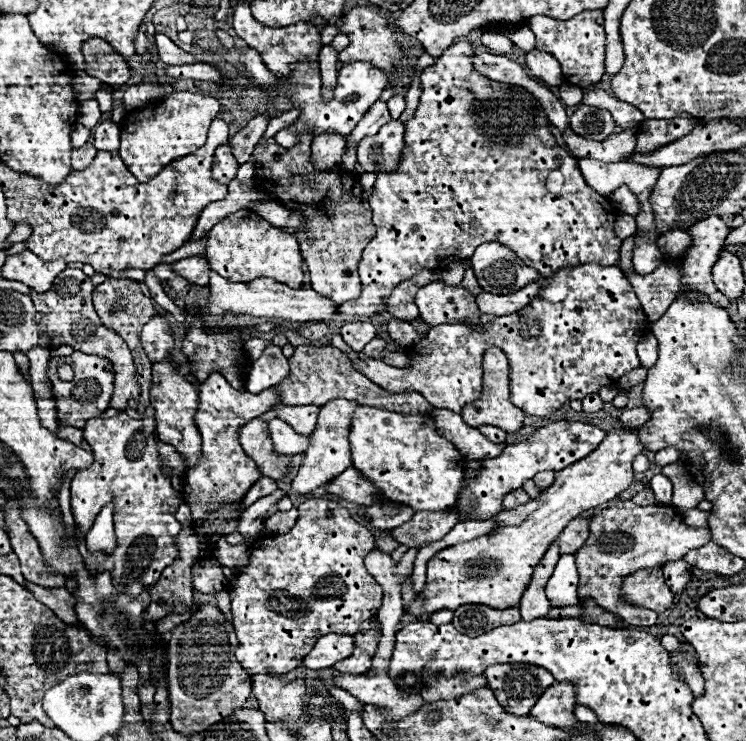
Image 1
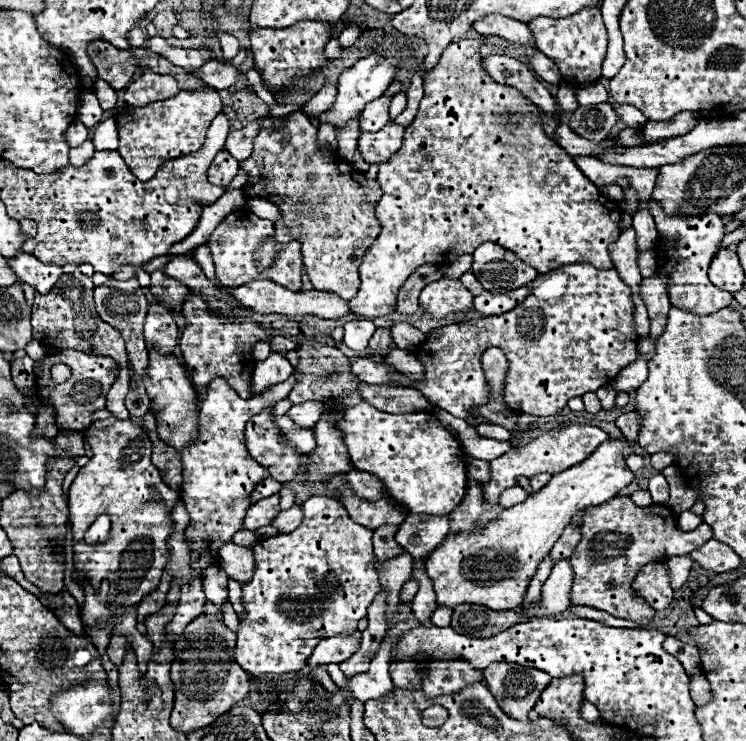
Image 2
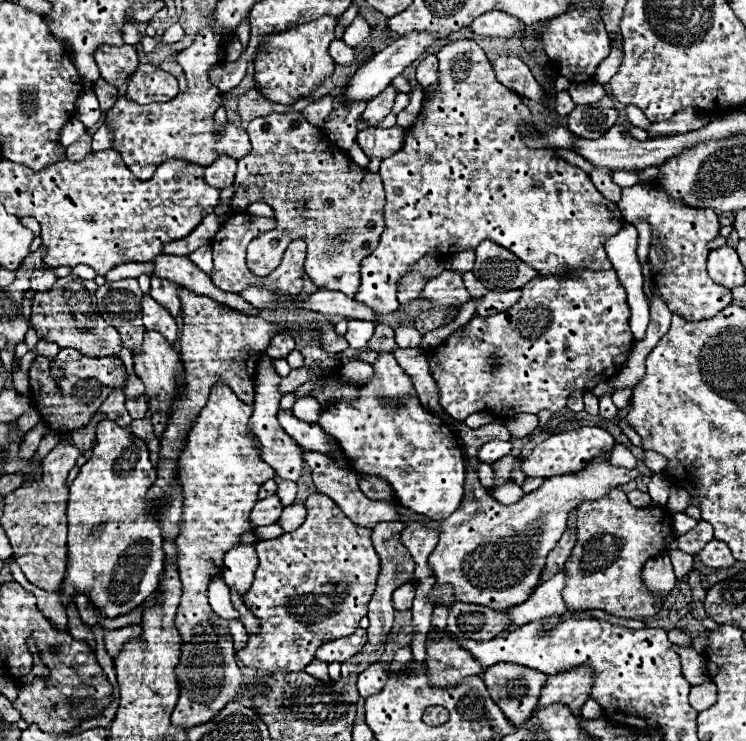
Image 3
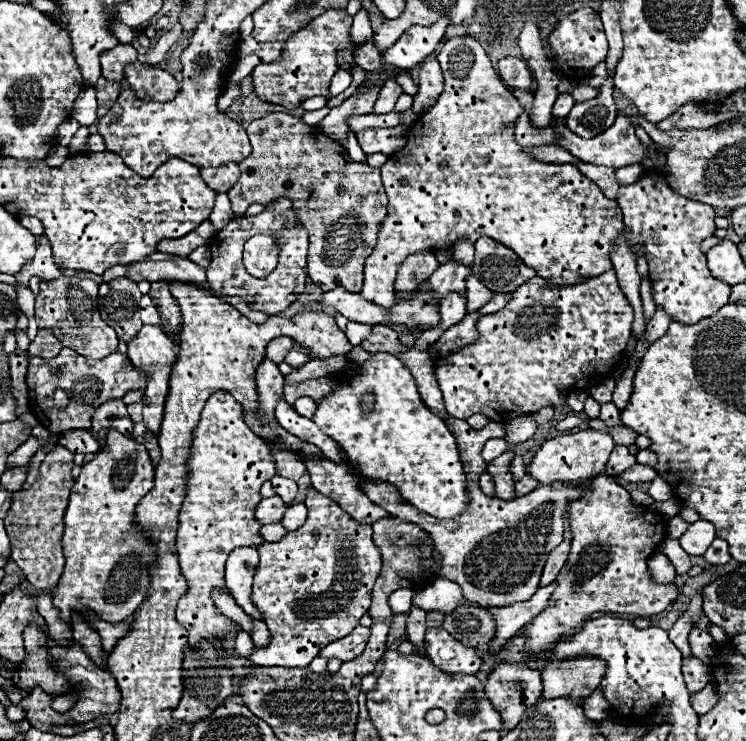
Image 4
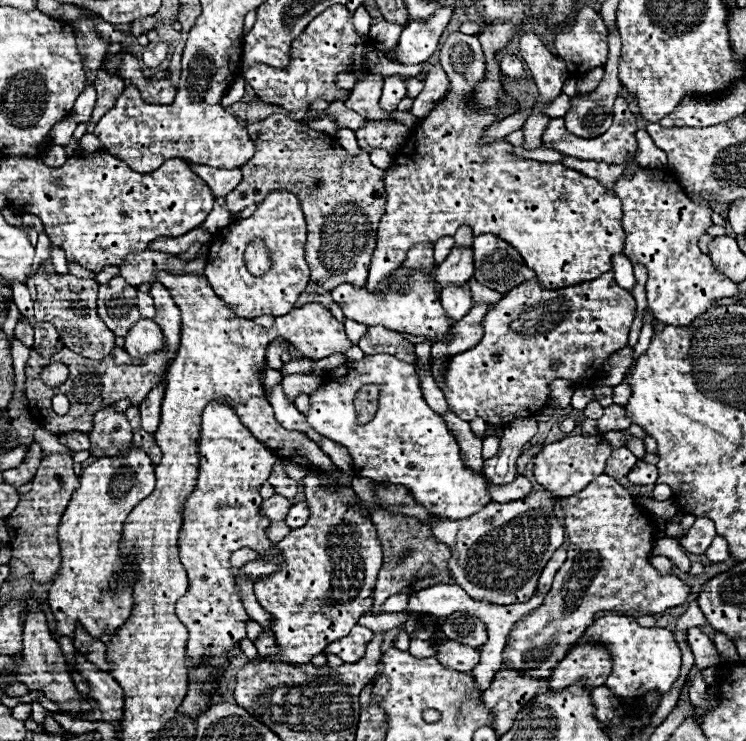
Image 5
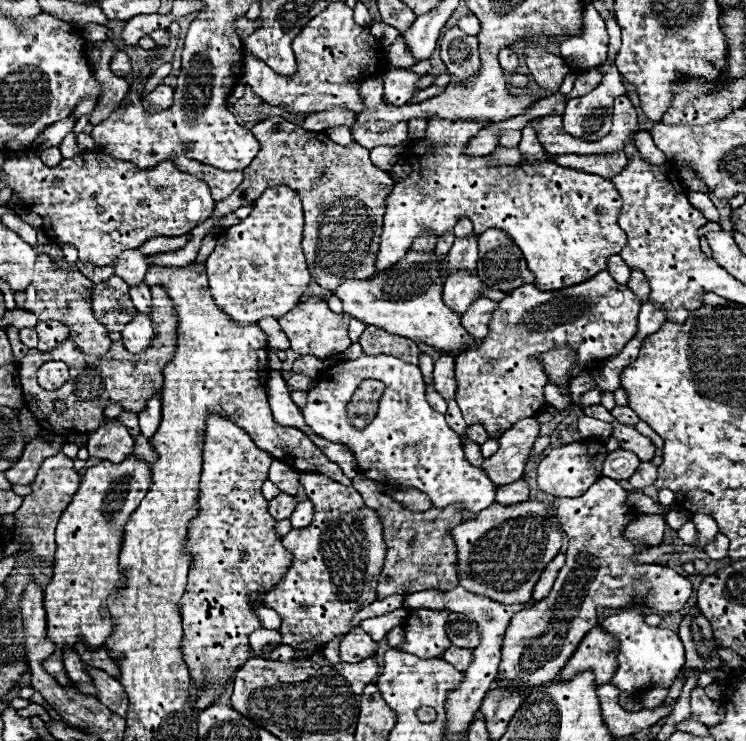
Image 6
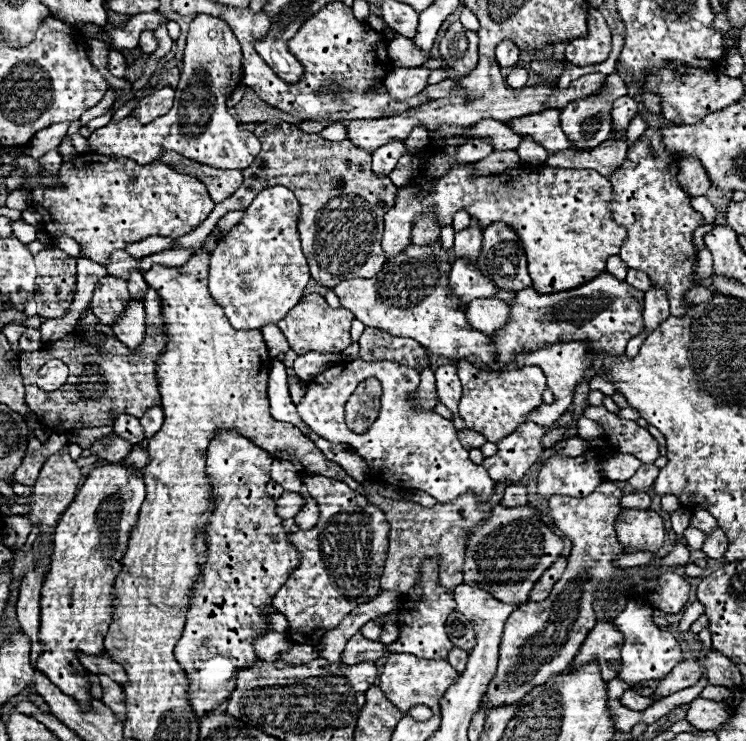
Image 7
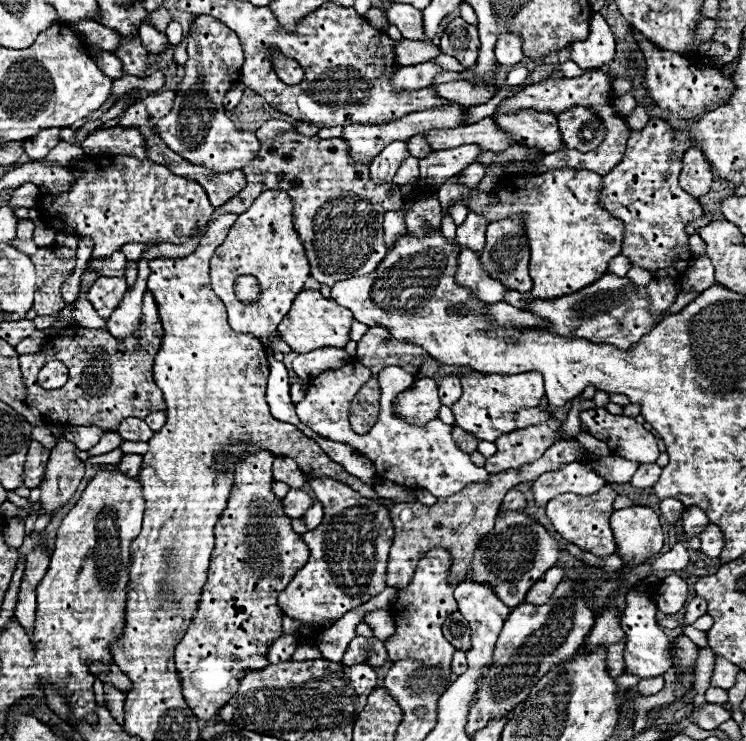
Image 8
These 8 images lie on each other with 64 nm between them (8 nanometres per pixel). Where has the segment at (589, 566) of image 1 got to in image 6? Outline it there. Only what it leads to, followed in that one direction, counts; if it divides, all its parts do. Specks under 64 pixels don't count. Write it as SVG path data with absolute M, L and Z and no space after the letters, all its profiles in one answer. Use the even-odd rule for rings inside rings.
M614 450L606 458L606 466L604 466L606 476L598 478L588 488L588 492L584 492L578 498L556 498L554 500L556 518L560 522L560 528L566 532L566 536L570 540L568 550L566 550L566 564L558 572L550 594L544 600L540 600L538 604L518 612L512 618L512 622L506 630L504 644L502 644L502 662L500 662L500 672L498 672L500 680L516 682L520 686L540 686L548 680L554 680L558 670L574 654L582 636L586 636L596 626L596 608L598 606L600 608L628 608L630 604L646 606L646 598L648 598L648 608L652 608L656 612L676 612L690 598L692 584L686 577L679 575L668 566L638 562L634 556L640 554L642 550L646 550L646 546L624 538L626 526L634 520L634 510L626 504L628 492L624 488L620 488L616 484L616 480L628 480L634 474L634 470L638 468L638 464L640 464L638 456L632 454L630 450ZM708 514L692 516L692 520L694 520L694 524L696 524L696 532L698 532L698 538L696 538L696 542L692 544L692 548L696 548L696 550L704 550L706 542L712 542L714 534L718 534L718 526L716 526L714 518L708 516Z

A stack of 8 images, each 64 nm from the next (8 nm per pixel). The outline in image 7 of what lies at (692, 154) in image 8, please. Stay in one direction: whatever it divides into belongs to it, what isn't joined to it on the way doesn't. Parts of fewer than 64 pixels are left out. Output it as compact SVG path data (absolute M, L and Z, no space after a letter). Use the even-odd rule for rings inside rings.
M682 158L678 162L680 170L678 170L678 182L680 186L690 194L690 196L700 196L706 194L710 188L710 180L702 168L702 164L698 162L698 158Z

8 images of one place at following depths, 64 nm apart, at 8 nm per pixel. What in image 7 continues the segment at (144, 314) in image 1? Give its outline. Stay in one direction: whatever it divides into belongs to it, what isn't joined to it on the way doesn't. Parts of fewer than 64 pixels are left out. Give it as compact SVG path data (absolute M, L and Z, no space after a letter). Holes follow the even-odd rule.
M104 276L94 288L90 310L104 326L114 326L120 314L124 314L128 302L130 302L130 294L126 280Z

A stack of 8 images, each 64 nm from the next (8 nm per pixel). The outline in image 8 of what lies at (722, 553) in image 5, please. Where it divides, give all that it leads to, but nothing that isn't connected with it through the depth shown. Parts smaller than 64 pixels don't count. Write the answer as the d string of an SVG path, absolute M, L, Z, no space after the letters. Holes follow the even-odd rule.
M710 524L702 534L700 534L700 540L702 540L702 552L710 558L718 558L722 548L724 548L724 534L718 526Z

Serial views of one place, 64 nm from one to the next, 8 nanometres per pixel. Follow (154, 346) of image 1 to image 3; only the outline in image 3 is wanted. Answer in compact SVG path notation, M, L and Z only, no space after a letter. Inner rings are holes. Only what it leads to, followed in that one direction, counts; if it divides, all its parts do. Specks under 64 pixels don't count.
M144 296L144 300L142 300L142 320L144 320L146 330L160 332L168 344L176 342L178 328L176 328L174 318L158 302L154 302L150 296Z

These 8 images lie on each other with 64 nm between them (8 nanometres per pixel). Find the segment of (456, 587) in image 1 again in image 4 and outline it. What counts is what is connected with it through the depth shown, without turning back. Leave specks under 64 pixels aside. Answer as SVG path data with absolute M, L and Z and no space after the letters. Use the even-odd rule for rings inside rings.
M634 466L632 470L626 470L620 474L620 480L626 482L650 482L658 476L657 471L649 466ZM468 474L468 492L472 500L466 514L448 520L432 518L410 504L404 504L398 490L388 482L366 480L362 490L368 494L368 498L372 498L372 502L384 506L392 516L408 518L408 522L418 524L430 534L430 538L434 538L434 558L438 558L440 564L440 578L456 582L468 602L496 608L524 602L538 590L542 568L550 550L562 542L564 514L568 504L576 498L582 498L582 494L592 486L594 478L582 484L544 484L526 496L502 502L488 498L480 490L478 476L480 474Z

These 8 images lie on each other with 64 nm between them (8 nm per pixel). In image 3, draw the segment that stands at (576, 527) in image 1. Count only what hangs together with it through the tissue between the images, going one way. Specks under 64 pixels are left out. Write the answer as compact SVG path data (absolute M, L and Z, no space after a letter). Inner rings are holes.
M566 530L560 538L560 542L556 544L556 548L548 554L548 560L546 560L546 568L544 568L544 580L552 578L568 560L570 552L572 552L572 546L576 544L576 532L572 530Z

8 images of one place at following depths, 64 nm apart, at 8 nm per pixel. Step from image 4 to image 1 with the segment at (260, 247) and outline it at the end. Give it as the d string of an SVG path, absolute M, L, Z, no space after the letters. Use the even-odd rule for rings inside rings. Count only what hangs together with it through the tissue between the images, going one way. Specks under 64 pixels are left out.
M306 134L292 150L276 146L274 138L254 148L252 160L256 164L256 184L274 196L276 202L290 210L298 210L306 218L304 230L284 228L300 238L302 256L308 262L310 286L324 298L344 304L360 296L358 264L362 260L364 246L376 234L372 224L372 210L368 198L372 192L362 190L360 178L354 174L340 172L318 172L310 164L312 138Z

